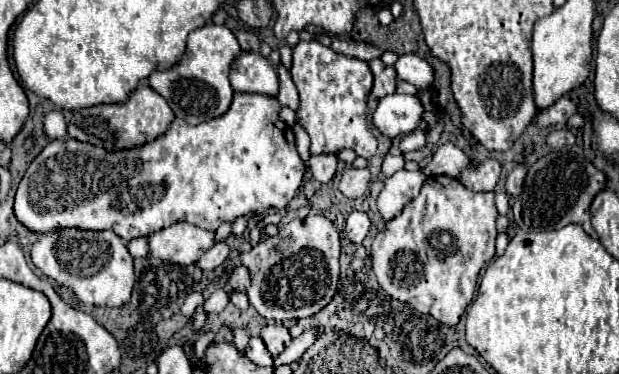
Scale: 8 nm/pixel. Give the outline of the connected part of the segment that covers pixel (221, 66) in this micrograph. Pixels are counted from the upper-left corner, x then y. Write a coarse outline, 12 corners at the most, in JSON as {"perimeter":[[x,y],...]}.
{"perimeter":[[226,25],[188,35],[182,61],[150,87],[176,117],[198,125],[224,115],[242,53]]}

